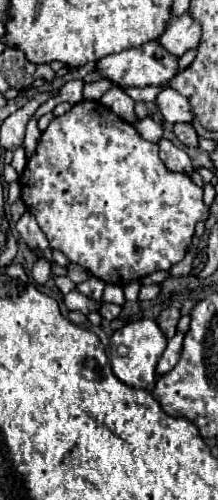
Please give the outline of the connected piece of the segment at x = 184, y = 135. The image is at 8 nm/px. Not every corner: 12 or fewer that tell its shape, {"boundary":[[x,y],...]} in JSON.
{"boundary":[[184,123],[174,125],[174,135],[186,147],[198,145],[198,133]]}

